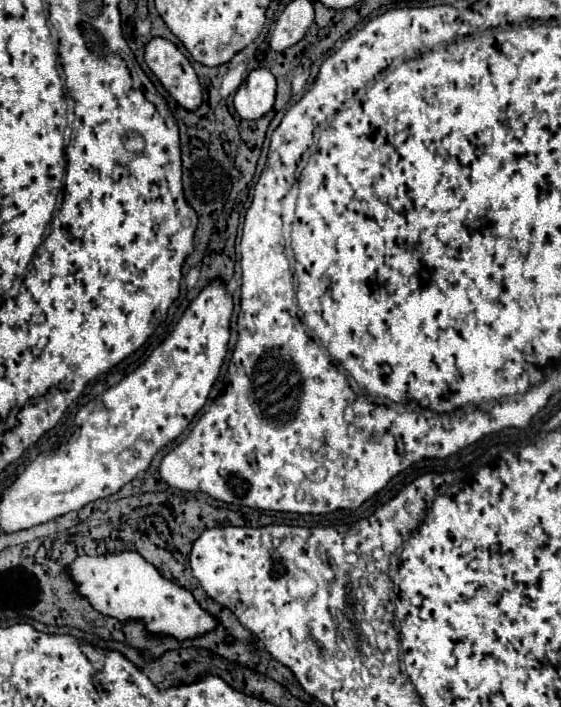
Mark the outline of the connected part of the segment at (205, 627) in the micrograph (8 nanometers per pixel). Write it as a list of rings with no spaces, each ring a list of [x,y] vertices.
[[[118,552],[106,556],[78,556],[70,566],[70,576],[78,584],[78,592],[104,616],[114,616],[120,622],[130,618],[142,620],[154,634],[170,634],[178,640],[194,638],[216,628],[214,616],[200,608],[194,596],[160,576],[138,552]]]

